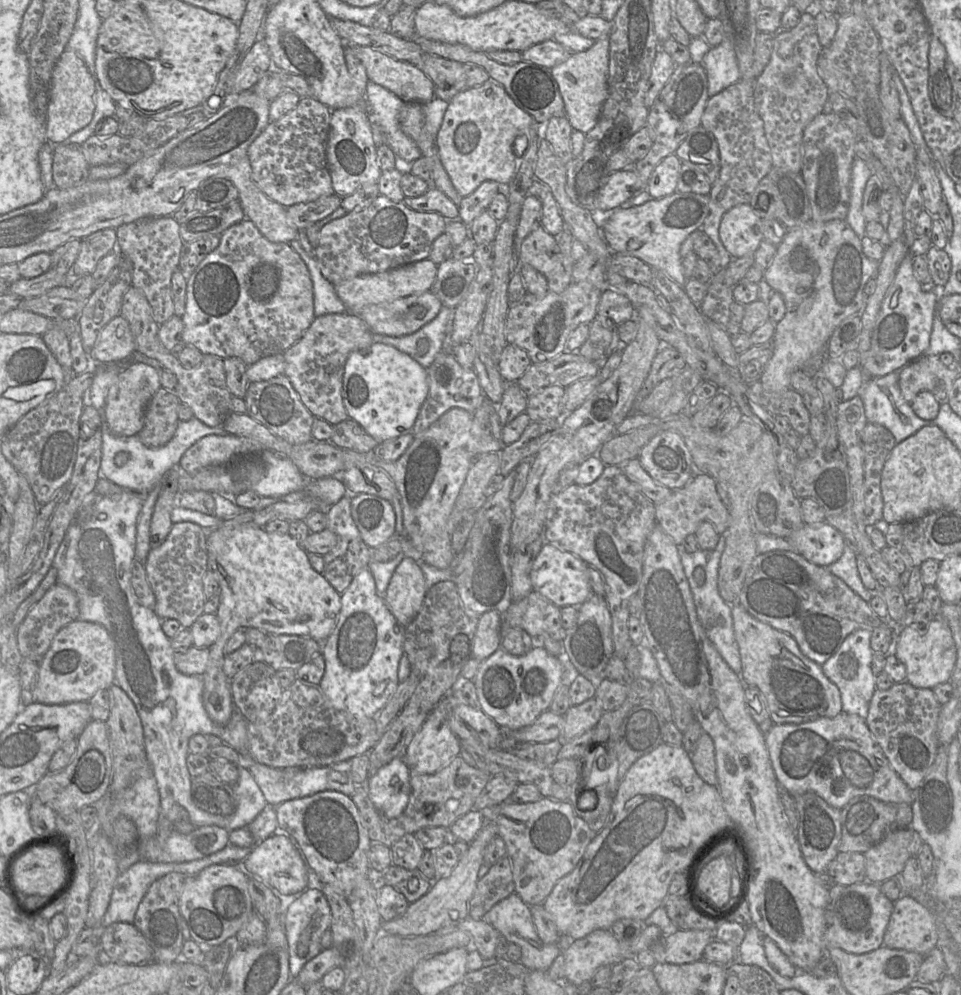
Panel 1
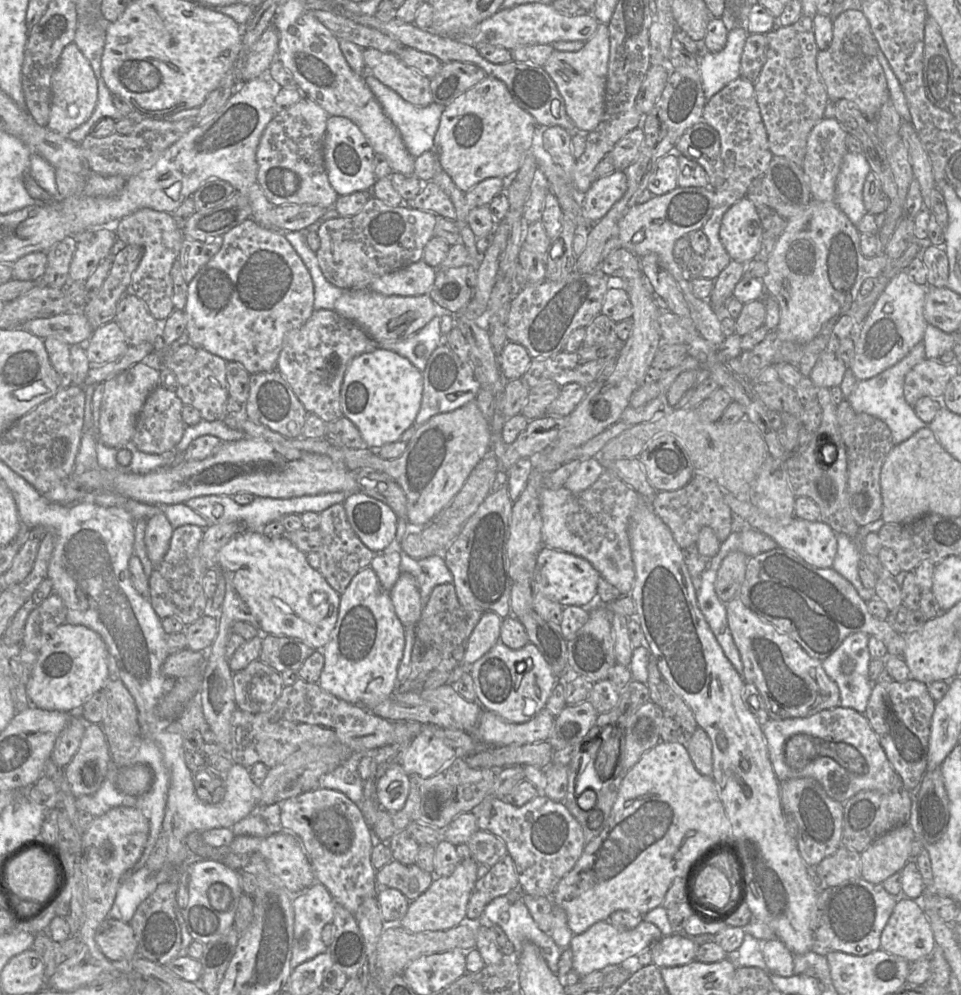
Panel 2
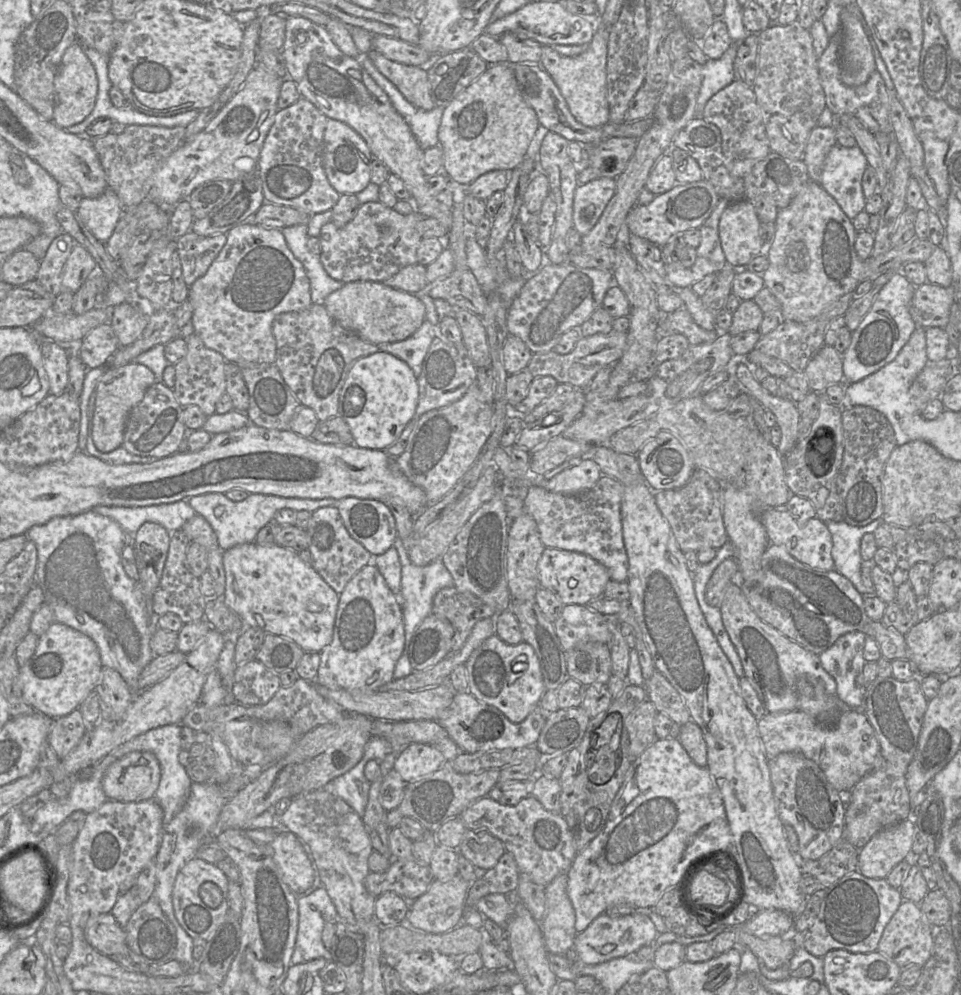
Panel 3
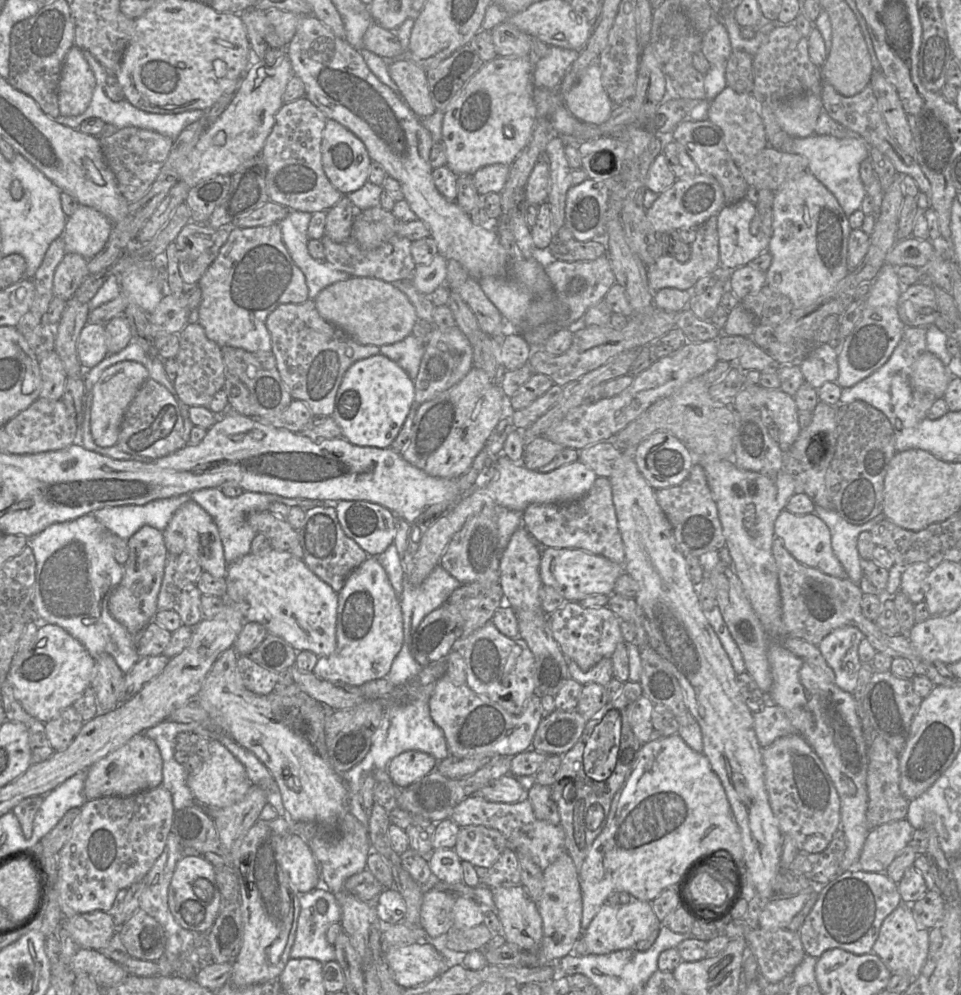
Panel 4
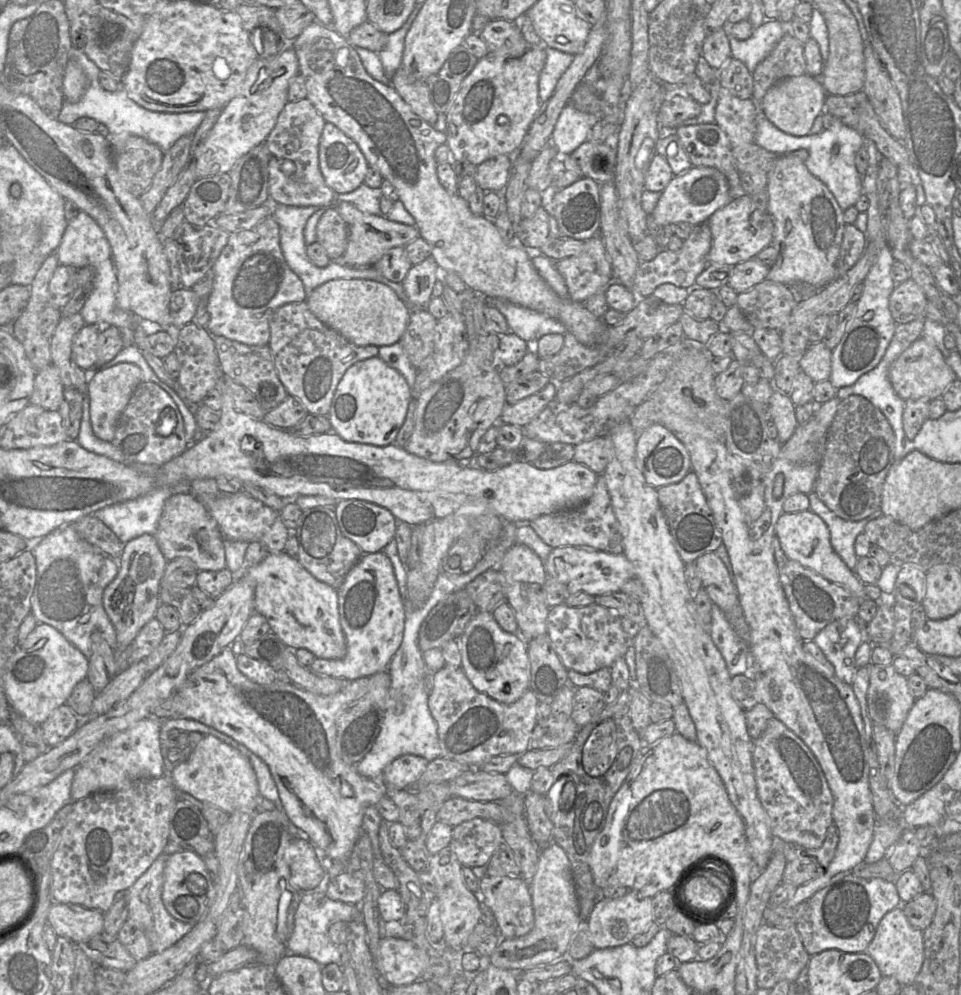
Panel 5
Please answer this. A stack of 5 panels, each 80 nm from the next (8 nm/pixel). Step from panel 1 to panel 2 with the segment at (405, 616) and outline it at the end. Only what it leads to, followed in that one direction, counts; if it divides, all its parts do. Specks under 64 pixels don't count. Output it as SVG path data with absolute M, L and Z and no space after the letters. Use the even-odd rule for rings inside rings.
M401 572L389 594L395 613L403 626L415 626L422 612L422 601L415 577Z

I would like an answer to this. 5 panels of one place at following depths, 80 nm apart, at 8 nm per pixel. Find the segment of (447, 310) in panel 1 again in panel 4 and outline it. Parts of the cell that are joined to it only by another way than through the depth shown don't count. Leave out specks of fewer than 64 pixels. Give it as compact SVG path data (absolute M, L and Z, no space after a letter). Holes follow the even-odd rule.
M410 334L400 342L383 345L379 348L380 354L397 363L411 380L416 380L426 344Z

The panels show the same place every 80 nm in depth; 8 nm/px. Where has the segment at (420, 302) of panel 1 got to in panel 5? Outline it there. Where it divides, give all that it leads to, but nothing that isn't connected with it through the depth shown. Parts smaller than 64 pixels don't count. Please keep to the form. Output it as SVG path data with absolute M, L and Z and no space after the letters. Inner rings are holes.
M334 279L315 288L306 298L310 311L326 326L357 346L389 346L405 332L410 306L387 285L367 279Z

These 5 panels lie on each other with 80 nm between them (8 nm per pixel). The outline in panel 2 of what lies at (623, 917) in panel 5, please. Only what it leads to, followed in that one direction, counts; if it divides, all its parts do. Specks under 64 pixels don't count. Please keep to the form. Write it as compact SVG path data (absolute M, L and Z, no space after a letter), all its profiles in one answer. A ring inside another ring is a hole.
M608 920L599 921L584 933L573 935L569 946L573 954L573 971L579 977L584 977L594 971L604 971L608 966L621 966L626 959L637 956L661 937L660 929L650 922L641 921L634 929L619 930Z

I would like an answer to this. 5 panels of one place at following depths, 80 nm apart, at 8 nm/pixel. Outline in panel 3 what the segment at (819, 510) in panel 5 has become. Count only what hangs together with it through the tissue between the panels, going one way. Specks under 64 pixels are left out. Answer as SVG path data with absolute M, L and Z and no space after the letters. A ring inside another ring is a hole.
M882 517L862 527L850 525L844 520L824 523L832 536L834 569L849 579L860 594L868 596L861 580L861 568L866 562L861 557L860 544L866 533L873 533L883 523Z

